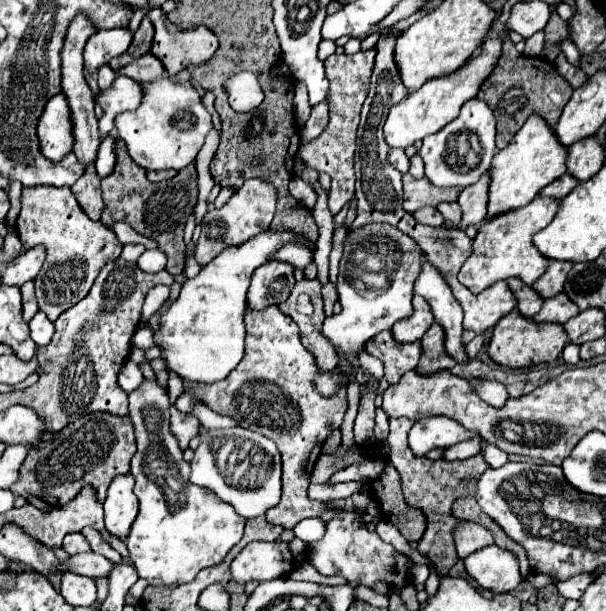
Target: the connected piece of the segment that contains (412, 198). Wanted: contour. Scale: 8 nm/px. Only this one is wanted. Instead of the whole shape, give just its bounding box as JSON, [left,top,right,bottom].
[403,173,459,213]

